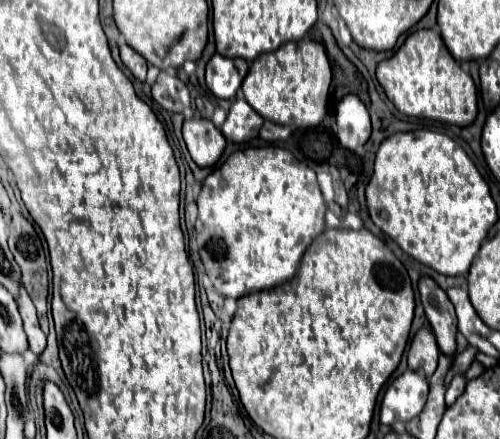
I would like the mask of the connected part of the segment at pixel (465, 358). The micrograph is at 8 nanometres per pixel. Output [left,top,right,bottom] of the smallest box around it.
[446,347,476,381]

